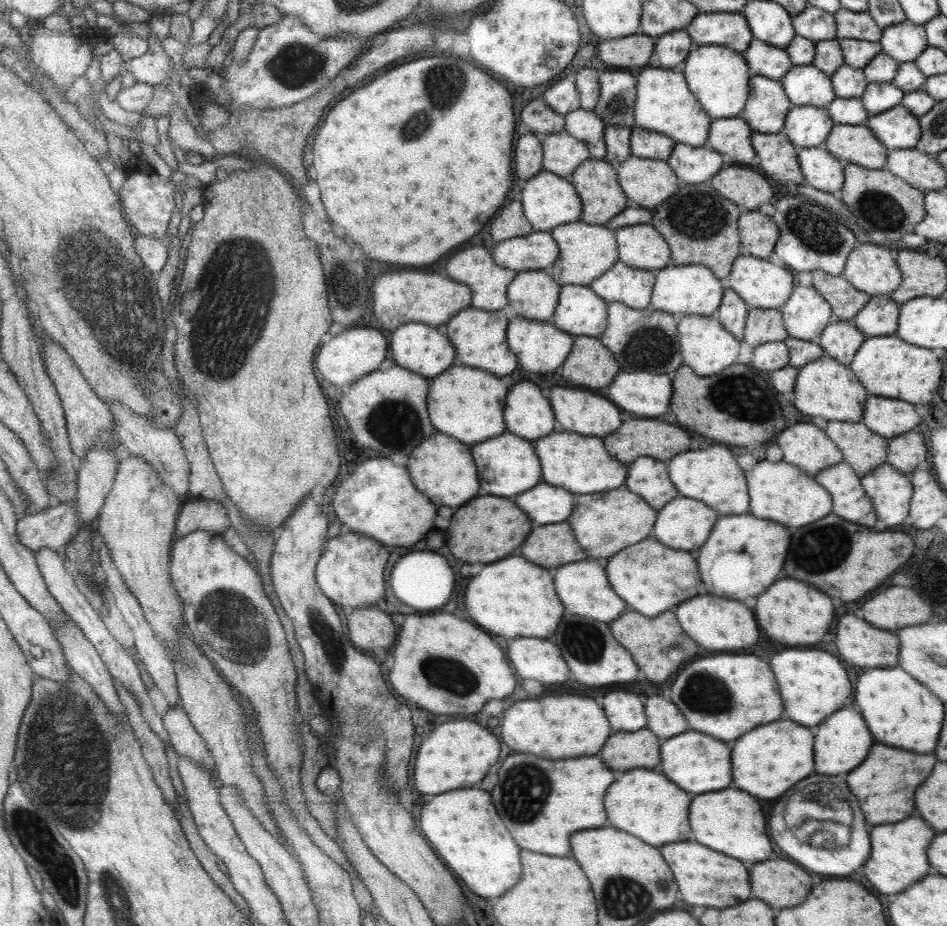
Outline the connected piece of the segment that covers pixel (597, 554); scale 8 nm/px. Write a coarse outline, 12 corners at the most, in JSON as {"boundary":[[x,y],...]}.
{"boundary":[[625,486],[573,498],[591,558],[652,534],[657,511]]}

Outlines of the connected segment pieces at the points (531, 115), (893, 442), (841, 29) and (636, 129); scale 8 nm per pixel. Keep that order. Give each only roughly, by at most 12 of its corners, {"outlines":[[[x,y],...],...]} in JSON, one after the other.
{"outlines":[[[541,99],[531,100],[519,120],[533,135],[564,131],[564,116]],[[921,434],[888,439],[885,463],[909,472],[925,460]],[[867,12],[832,14],[836,38],[880,42],[882,28]],[[639,126],[629,136],[634,157],[666,161],[676,143]]]}

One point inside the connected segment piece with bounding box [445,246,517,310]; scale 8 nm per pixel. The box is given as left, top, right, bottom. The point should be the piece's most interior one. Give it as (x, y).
(475, 267)

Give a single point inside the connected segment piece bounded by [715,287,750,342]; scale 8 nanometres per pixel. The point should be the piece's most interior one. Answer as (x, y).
(732, 311)

